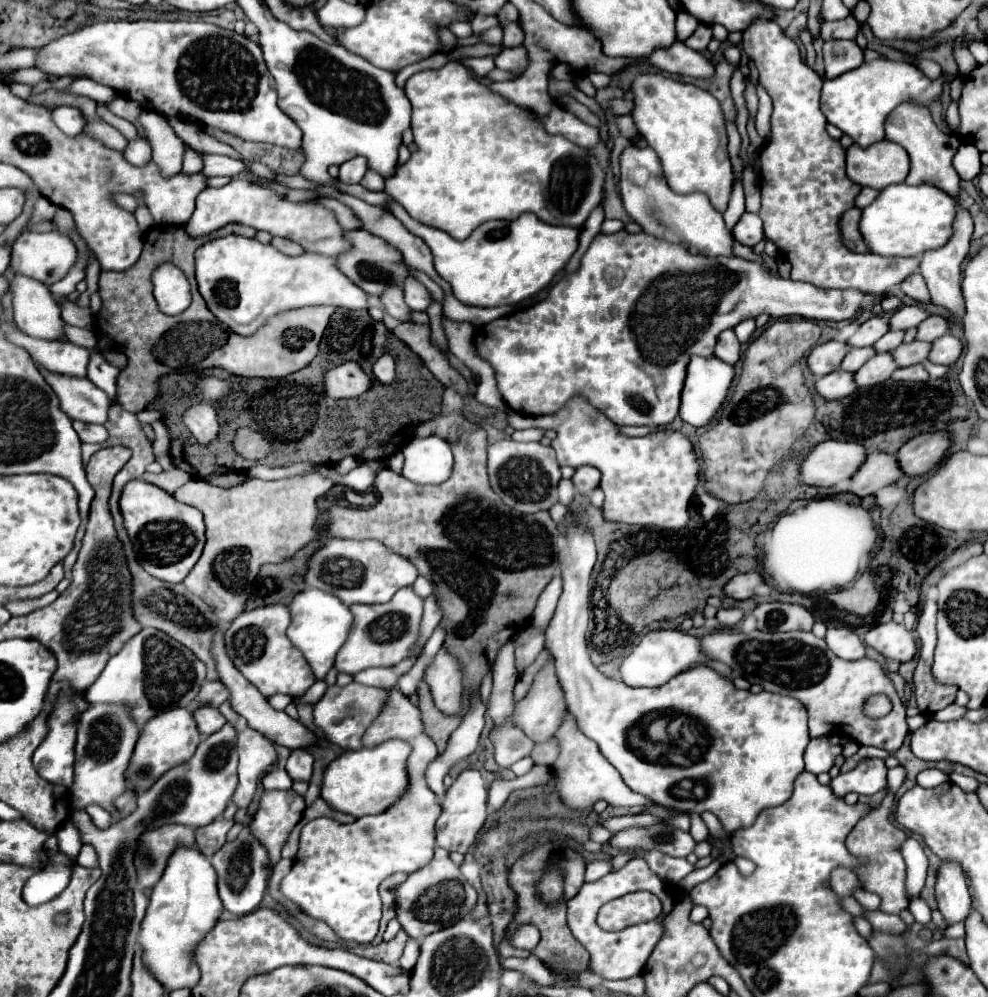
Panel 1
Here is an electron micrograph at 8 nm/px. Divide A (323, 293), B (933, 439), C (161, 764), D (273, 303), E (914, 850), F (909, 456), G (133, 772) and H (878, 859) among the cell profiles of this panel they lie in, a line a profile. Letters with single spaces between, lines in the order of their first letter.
A D
B F
C G
E
H

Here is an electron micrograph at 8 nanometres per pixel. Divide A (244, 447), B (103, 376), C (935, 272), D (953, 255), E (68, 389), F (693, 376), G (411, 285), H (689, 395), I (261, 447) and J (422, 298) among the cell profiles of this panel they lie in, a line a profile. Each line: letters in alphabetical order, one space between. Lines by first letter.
A I
B
C D
E
F H
G J

